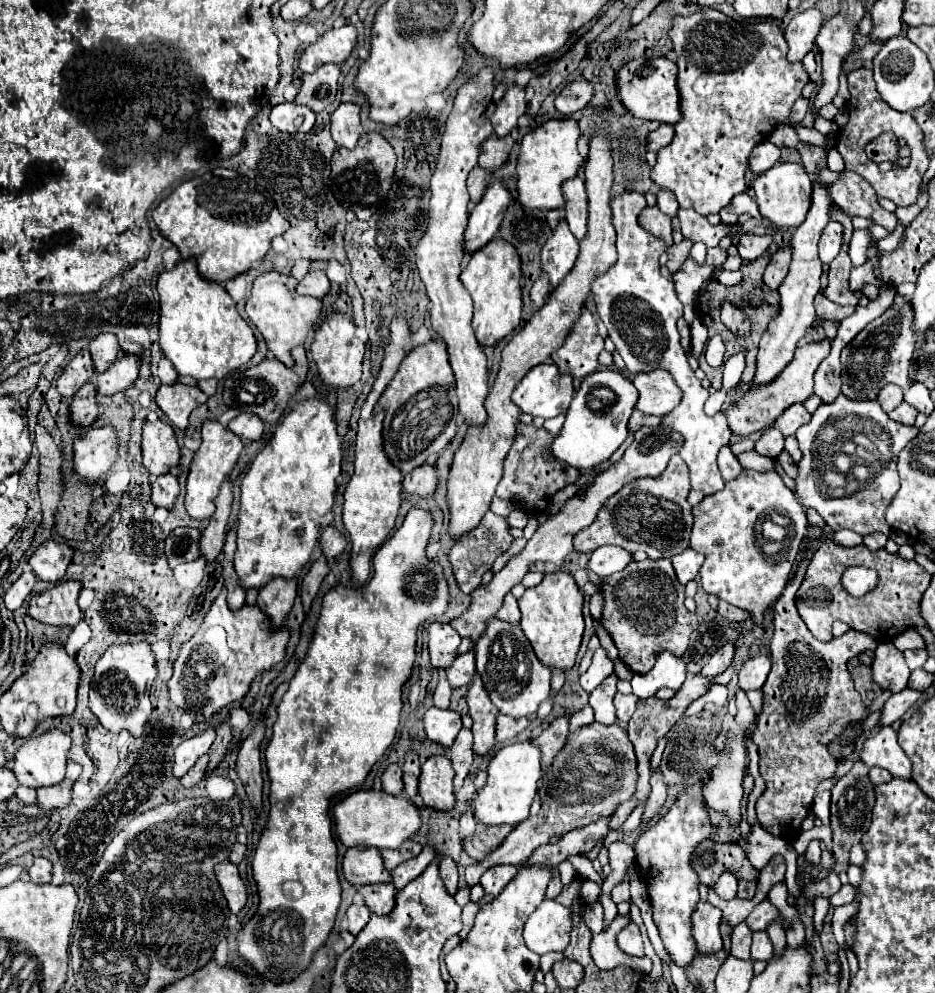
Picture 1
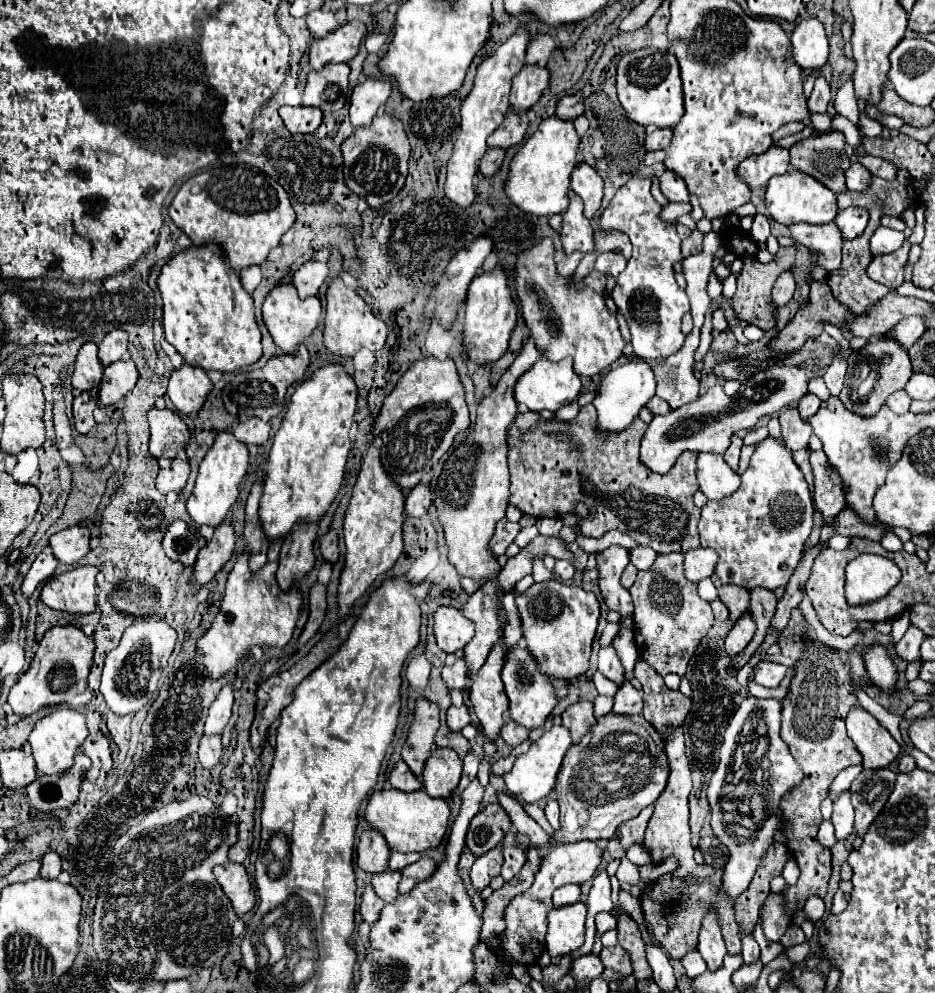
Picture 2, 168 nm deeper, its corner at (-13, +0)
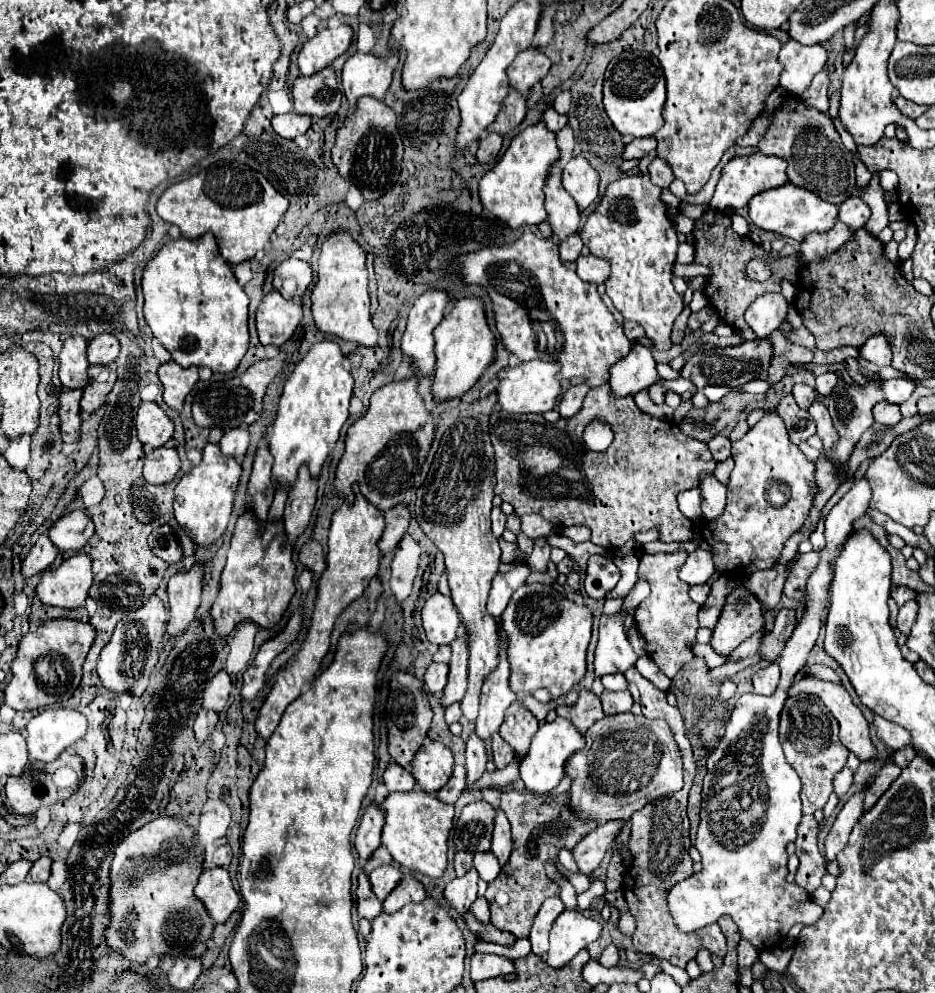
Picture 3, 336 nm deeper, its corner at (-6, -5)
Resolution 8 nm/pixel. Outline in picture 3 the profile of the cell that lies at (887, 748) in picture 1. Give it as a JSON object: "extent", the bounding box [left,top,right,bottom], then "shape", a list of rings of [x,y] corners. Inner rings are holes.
{"extent":[787,677,877,763],"shape":[[[803,677],[803,679],[795,681],[795,683],[789,687],[787,693],[789,693],[789,695],[797,695],[797,693],[801,693],[801,691],[817,695],[817,697],[829,707],[829,711],[833,713],[833,717],[839,721],[839,727],[841,727],[839,739],[841,739],[841,743],[843,743],[851,753],[855,753],[859,761],[869,763],[869,761],[875,761],[875,759],[877,759],[877,749],[875,749],[875,745],[873,745],[873,741],[871,741],[871,737],[869,737],[869,723],[867,723],[867,719],[863,717],[861,709],[851,701],[849,693],[847,693],[841,685],[833,685],[833,683],[827,683],[827,681],[819,681],[819,679],[815,679],[815,677]]]}

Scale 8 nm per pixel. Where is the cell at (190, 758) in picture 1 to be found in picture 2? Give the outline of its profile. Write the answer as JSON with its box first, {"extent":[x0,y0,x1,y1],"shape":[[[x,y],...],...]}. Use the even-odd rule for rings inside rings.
{"extent":[204,684,234,734],"shape":[[[226,684],[208,710],[208,720],[204,726],[206,734],[220,734],[224,730],[224,726],[228,724],[230,714],[232,714],[232,704],[234,704],[232,686]]]}

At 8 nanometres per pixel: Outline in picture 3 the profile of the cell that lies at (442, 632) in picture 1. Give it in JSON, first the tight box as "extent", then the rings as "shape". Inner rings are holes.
{"extent":[423,593,461,645],"shape":[[[435,593],[431,599],[427,599],[423,607],[423,627],[433,645],[451,645],[451,641],[457,637],[459,625],[461,619],[451,597]]]}

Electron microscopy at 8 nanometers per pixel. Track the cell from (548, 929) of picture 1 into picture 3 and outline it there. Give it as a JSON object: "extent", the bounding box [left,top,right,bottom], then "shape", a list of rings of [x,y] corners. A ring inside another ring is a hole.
{"extent":[547,911,601,969],"shape":[[[563,911],[549,933],[547,963],[555,969],[567,965],[581,949],[593,943],[601,933],[601,923],[581,911]]]}

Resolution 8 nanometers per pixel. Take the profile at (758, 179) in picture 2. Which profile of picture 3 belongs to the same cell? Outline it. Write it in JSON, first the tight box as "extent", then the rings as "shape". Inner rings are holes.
{"extent":[709,151,787,211],"shape":[[[759,151],[759,153],[753,153],[753,155],[749,155],[749,157],[733,157],[733,159],[723,167],[721,179],[719,179],[719,183],[717,183],[717,189],[715,189],[715,195],[713,195],[711,203],[709,203],[709,207],[711,207],[713,211],[725,211],[727,207],[741,209],[741,207],[745,207],[745,205],[751,201],[753,195],[787,183],[785,169],[787,169],[787,163],[785,163],[781,157],[765,155],[765,153],[761,153],[761,151]]]}

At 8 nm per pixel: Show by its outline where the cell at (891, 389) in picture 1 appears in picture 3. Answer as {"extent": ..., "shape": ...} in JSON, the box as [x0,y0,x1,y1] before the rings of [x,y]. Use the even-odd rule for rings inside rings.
{"extent":[873,401,901,425],"shape":[[[879,401],[873,407],[873,415],[877,423],[885,423],[885,425],[895,425],[901,421],[901,411],[899,405],[893,405],[889,401]]]}

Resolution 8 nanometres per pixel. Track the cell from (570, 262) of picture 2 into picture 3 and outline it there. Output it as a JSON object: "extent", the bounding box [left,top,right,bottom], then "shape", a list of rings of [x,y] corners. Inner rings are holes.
{"extent":[559,235,583,263],"shape":[[[571,235],[569,239],[565,239],[565,243],[559,245],[559,251],[561,251],[561,263],[577,261],[577,257],[581,255],[581,249],[583,249],[583,241],[581,241],[579,235]]]}

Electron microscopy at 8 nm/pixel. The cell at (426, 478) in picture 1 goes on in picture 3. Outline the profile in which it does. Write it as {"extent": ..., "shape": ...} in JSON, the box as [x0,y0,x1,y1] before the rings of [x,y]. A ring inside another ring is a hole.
{"extent":[381,505,411,553],"shape":[[[397,505],[389,511],[385,511],[385,521],[387,521],[387,527],[381,537],[381,553],[389,553],[399,545],[399,541],[403,539],[403,535],[409,529],[411,513],[409,513],[407,505]]]}

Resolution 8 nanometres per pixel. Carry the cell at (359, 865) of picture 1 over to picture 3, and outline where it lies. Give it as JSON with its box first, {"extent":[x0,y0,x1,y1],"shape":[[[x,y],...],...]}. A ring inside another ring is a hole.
{"extent":[355,805,383,863],"shape":[[[375,805],[367,807],[361,821],[359,829],[355,835],[355,851],[359,853],[359,859],[365,863],[373,851],[381,845],[381,827],[383,827],[383,815],[381,811],[375,809]]]}

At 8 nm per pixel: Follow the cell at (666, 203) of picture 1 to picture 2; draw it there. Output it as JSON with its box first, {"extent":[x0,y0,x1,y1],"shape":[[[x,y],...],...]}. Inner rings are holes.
{"extent":[660,170,688,202],"shape":[[[664,170],[664,174],[660,176],[660,188],[670,202],[688,202],[688,188],[676,172]]]}

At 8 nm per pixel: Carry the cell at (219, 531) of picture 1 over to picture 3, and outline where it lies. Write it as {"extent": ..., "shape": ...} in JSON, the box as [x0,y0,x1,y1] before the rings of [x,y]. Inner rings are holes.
{"extent":[165,563,205,639],"shape":[[[195,563],[191,569],[187,569],[187,571],[183,571],[183,573],[177,573],[177,575],[173,575],[171,579],[169,579],[169,583],[167,583],[167,595],[169,595],[169,623],[167,623],[167,635],[165,635],[165,639],[169,637],[169,635],[179,635],[179,633],[183,633],[183,629],[195,619],[195,611],[197,611],[197,607],[199,607],[199,601],[201,601],[201,589],[203,589],[203,577],[205,577],[205,565],[203,563]]]}

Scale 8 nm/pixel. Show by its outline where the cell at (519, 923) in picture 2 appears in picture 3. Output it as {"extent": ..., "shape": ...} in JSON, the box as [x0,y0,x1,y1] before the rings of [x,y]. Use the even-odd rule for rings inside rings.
{"extent":[571,821,621,875],"shape":[[[621,821],[605,823],[597,829],[593,829],[589,835],[585,835],[583,841],[577,843],[577,847],[571,853],[573,853],[575,863],[583,875],[591,875],[599,867],[607,847],[611,847],[619,829],[621,829]]]}

